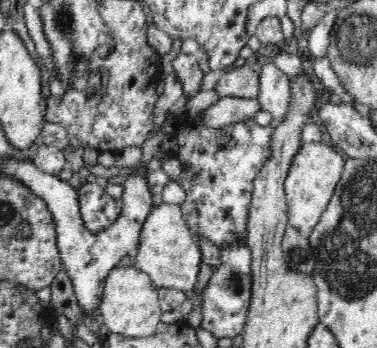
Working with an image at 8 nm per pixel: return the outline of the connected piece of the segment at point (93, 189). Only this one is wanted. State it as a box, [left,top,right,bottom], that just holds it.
[77,179,123,234]

